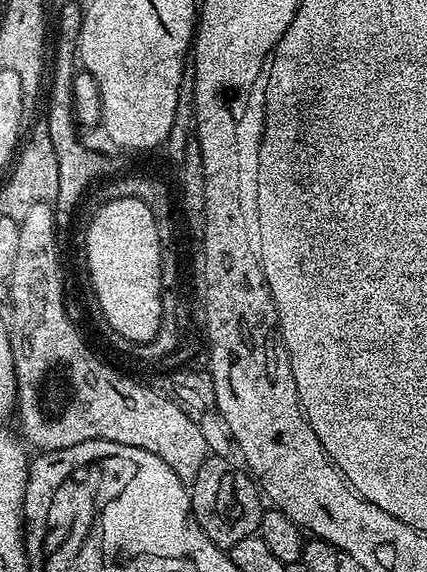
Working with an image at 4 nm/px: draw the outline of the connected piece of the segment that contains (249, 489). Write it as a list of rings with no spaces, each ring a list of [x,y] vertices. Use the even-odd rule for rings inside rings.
[[[210,454],[202,462],[202,470],[190,481],[190,512],[198,526],[222,549],[229,549],[234,542],[253,535],[260,527],[262,515],[262,492],[247,471],[235,468],[228,460],[216,454]]]

